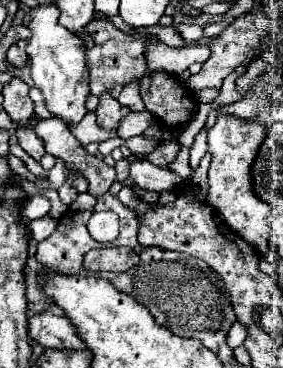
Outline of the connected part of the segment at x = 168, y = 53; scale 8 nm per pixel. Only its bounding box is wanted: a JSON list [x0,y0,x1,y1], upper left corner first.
[147,36,211,74]

